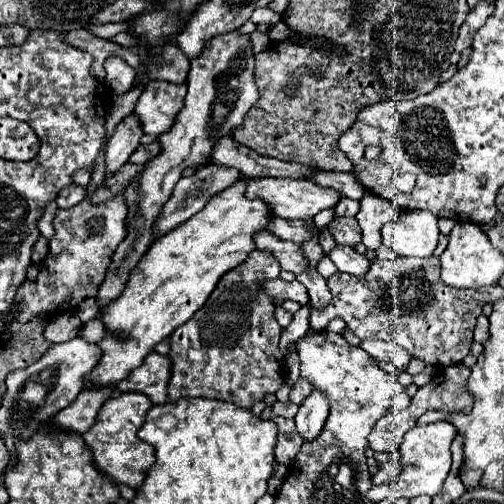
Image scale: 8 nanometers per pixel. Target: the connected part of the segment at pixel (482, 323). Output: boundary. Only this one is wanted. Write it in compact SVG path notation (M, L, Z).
M479 316L475 326L475 340L483 344L487 338L489 338L489 320L485 316Z

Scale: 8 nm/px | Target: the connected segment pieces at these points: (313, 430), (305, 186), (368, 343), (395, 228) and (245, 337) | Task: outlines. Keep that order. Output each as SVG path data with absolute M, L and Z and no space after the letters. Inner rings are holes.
M313 390L305 402L299 406L299 412L295 416L297 430L305 440L317 438L317 434L323 430L325 418L329 414L329 400L321 390Z
M243 178L247 182L247 198L261 198L269 204L273 214L285 220L311 220L317 212L325 208L333 208L339 200L341 194L335 188L325 188L315 184L313 180L291 180L291 178Z
M361 340L359 344L371 358L381 360L381 362L389 362L393 364L399 372L403 372L411 360L411 354L399 346L397 342L383 342L383 340Z
M401 210L395 220L381 228L383 244L389 246L397 256L431 256L437 238L437 216L429 210Z
M255 250L255 254L249 254L247 262L233 268L229 274L225 274L209 300L203 304L195 316L179 326L171 334L171 352L169 358L173 360L173 370L171 370L171 380L169 380L169 400L179 400L185 396L205 396L205 398L217 398L217 400L227 400L233 402L241 408L251 408L255 402L263 400L265 394L275 394L283 380L283 354L279 352L279 336L281 336L281 326L275 320L275 304L273 298L265 294L263 282L277 278L281 272L281 266L277 258L271 252L265 250ZM193 352L201 352L201 360L191 358Z

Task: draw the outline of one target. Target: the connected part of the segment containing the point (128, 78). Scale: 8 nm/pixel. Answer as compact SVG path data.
M111 56L105 60L105 72L107 72L107 86L115 92L115 94L125 94L133 88L135 82L135 70L123 62L117 56Z

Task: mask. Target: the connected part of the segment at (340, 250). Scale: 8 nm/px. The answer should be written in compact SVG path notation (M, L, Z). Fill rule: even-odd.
M335 246L329 258L339 268L339 272L345 272L351 276L363 276L371 266L371 260L363 254L357 254L351 246Z

